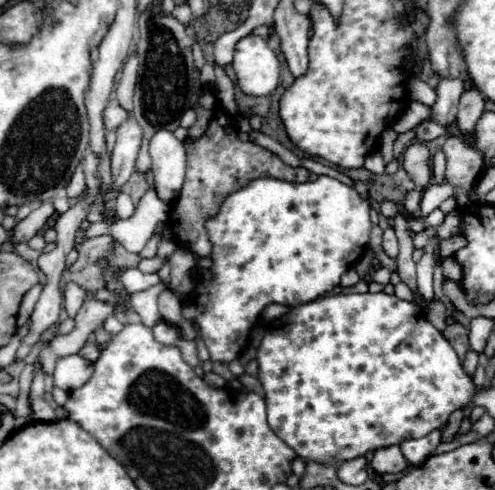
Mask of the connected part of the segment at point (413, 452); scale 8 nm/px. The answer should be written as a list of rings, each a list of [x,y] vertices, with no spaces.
[[[432,430],[430,434],[426,434],[424,438],[408,438],[404,442],[400,442],[400,450],[404,454],[404,458],[408,460],[410,466],[420,466],[424,464],[424,460],[436,450],[436,446],[440,444],[440,430]]]

